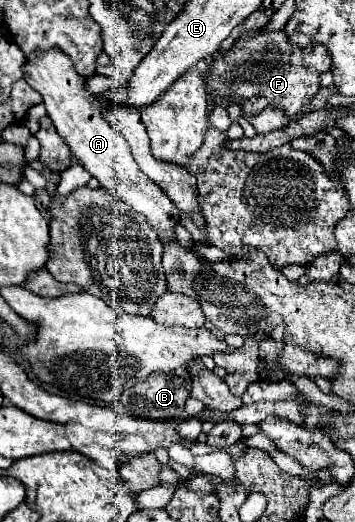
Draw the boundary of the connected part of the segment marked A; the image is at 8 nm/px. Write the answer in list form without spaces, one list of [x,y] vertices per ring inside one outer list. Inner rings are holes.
[[[49,51],[49,55],[37,55],[33,63],[27,63],[25,71],[29,71],[29,79],[25,81],[41,93],[47,115],[51,117],[57,133],[67,143],[71,153],[79,159],[79,163],[91,173],[91,177],[95,177],[103,187],[121,197],[129,207],[133,207],[133,211],[143,215],[163,243],[175,241],[175,227],[181,225],[177,205],[137,167],[129,143],[101,115],[97,99],[93,99],[93,95],[85,91],[85,79],[79,77],[77,71],[73,71],[69,57],[61,55],[61,51]]]

